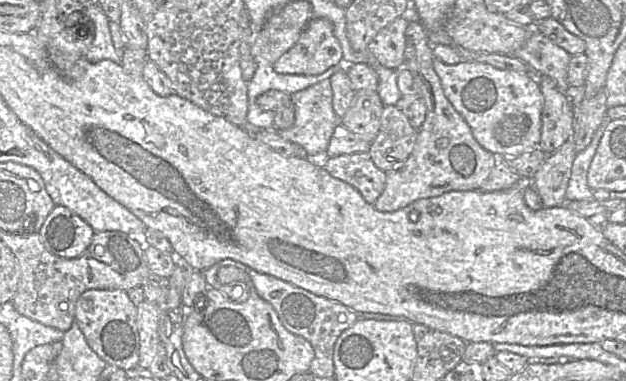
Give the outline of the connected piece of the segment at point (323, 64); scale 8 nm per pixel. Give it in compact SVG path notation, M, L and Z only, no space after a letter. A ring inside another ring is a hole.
M313 18L295 45L272 67L279 74L319 75L337 65L344 63L332 23L325 18Z

